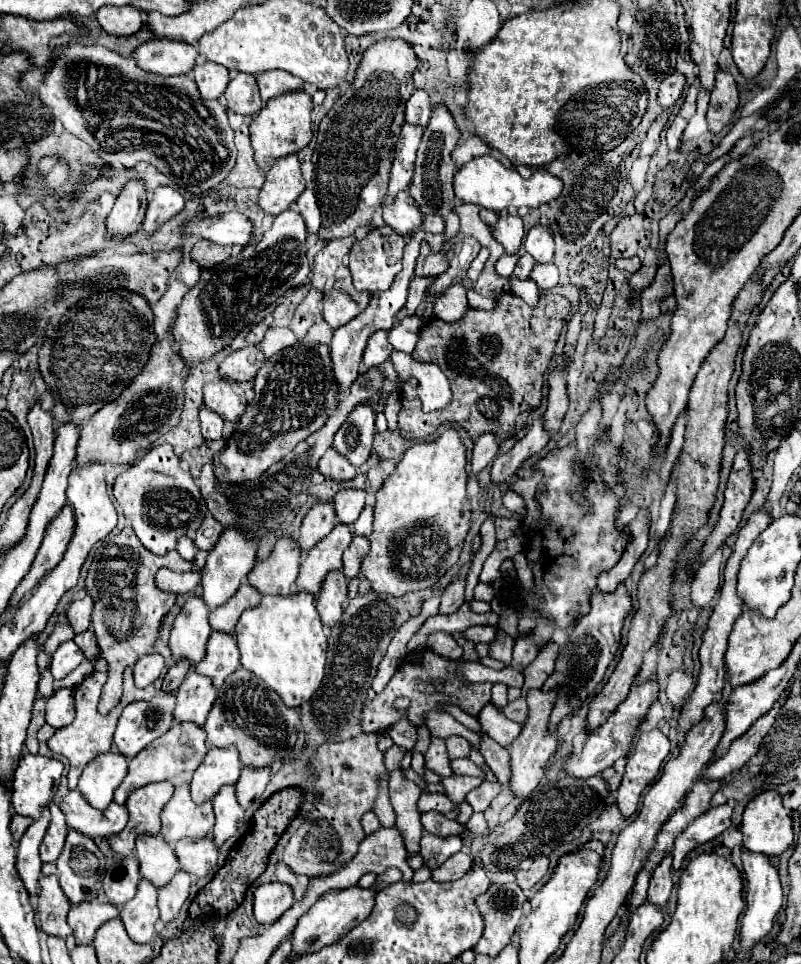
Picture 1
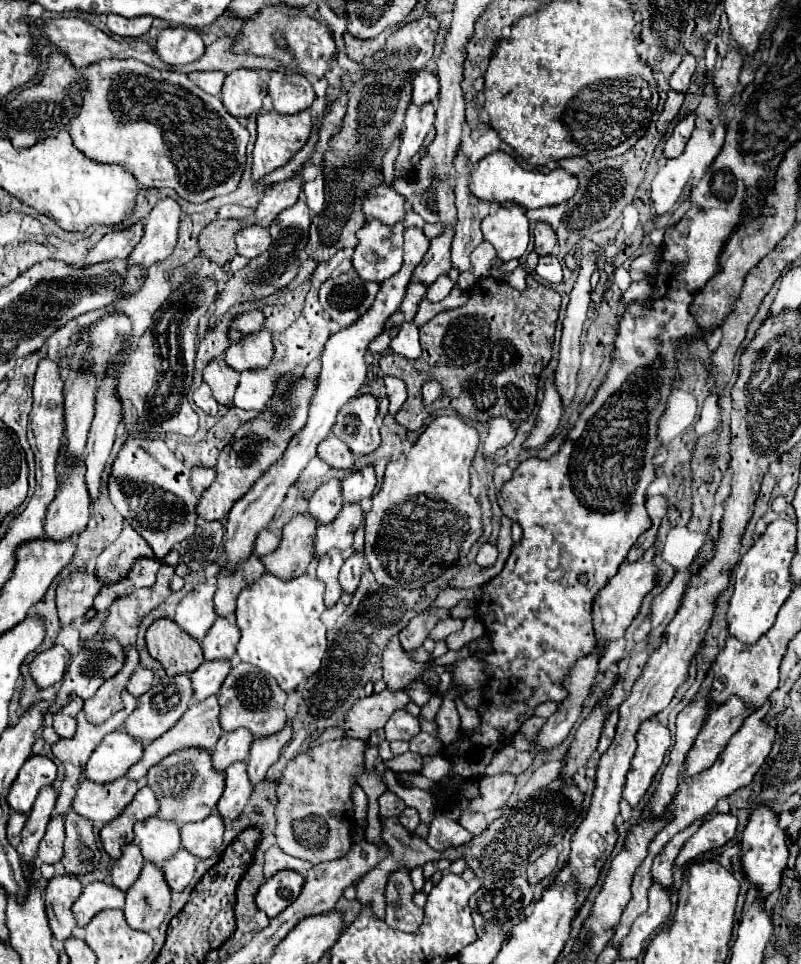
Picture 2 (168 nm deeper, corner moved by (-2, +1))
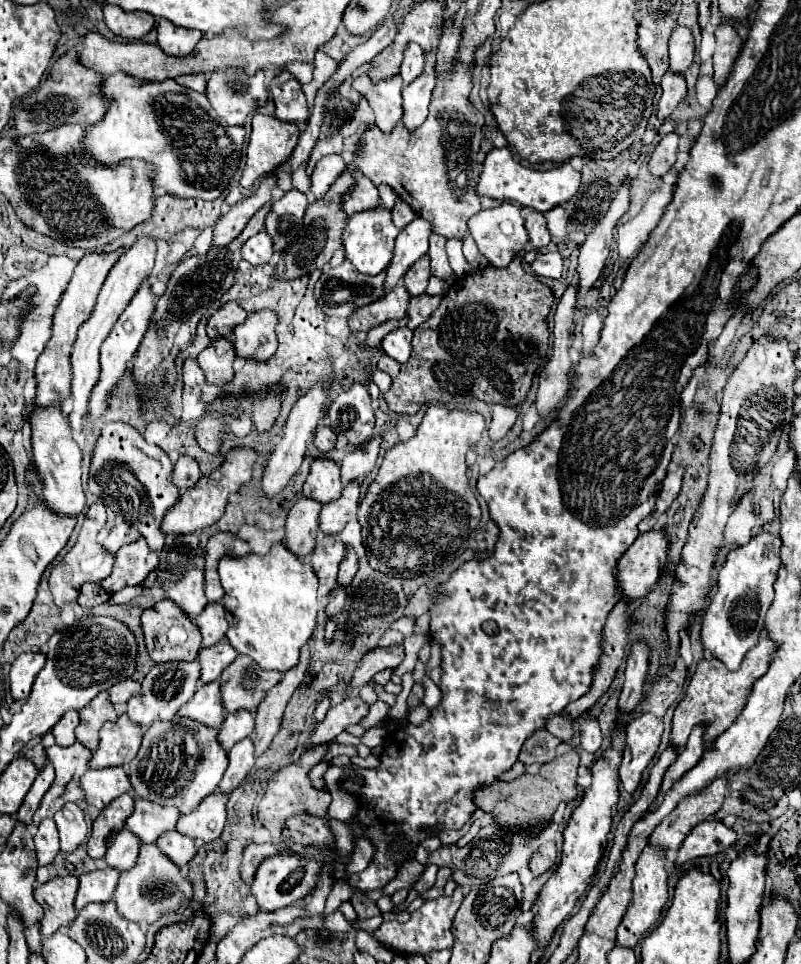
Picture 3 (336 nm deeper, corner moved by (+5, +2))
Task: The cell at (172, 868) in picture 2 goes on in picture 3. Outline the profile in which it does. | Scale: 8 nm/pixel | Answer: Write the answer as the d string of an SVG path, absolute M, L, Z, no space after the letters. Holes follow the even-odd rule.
M172 830L170 834L162 834L162 838L158 838L156 846L162 848L164 854L168 854L172 858L172 862L176 862L178 866L188 864L196 854L194 840L178 834L176 830Z

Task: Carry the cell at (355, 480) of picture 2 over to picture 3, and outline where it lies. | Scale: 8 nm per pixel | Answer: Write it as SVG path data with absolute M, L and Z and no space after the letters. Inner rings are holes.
M374 436L374 438L370 438L370 442L364 442L354 452L344 456L344 460L342 460L342 484L364 478L366 474L372 472L372 468L376 466L376 458L378 458L382 440L384 440L382 436Z

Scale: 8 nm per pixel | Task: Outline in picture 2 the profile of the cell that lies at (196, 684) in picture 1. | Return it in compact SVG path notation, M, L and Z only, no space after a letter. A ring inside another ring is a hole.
M205 661L197 671L191 673L193 683L193 699L203 701L207 697L219 695L219 689L231 671L231 663L227 661Z

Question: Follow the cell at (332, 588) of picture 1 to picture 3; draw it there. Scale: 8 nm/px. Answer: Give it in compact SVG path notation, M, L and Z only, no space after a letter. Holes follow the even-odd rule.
M322 534L316 542L316 548L312 552L312 568L316 576L320 578L318 596L328 596L336 586L338 566L346 554L346 544L340 540L340 536L328 536Z

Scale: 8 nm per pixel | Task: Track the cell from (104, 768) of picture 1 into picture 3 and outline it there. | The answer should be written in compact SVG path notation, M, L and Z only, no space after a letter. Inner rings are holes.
M128 714L118 716L114 722L106 722L100 730L100 746L90 760L90 768L108 768L128 764L142 742L144 730L136 722L130 722Z

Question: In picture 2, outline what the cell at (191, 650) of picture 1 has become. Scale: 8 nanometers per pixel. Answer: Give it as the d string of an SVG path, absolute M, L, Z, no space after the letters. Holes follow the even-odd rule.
M203 583L203 585L197 585L193 591L189 591L183 597L183 601L177 605L175 621L185 633L189 633L197 641L205 639L209 627L217 619L215 609L211 609L213 593L215 593L215 587Z

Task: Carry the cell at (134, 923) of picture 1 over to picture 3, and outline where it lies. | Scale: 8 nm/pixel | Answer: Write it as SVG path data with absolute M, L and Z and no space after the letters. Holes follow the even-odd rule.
M142 844L140 846L140 856L134 868L126 870L126 874L120 874L116 892L114 892L114 902L118 906L118 912L132 920L132 922L146 922L152 924L160 920L162 916L176 912L180 906L184 906L184 892L180 888L180 882L188 882L182 878L180 868L156 846L156 844Z

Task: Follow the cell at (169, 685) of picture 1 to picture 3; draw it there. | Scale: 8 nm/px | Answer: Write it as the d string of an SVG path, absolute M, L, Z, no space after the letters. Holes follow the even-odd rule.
M170 598L160 600L152 608L142 614L142 630L146 636L146 648L154 662L168 662L168 660L194 660L200 650L200 630L198 624L186 616L184 610L178 610Z

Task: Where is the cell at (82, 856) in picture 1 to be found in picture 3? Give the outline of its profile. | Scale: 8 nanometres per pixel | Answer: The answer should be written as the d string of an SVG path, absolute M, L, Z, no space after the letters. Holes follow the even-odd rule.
M68 802L64 804L56 814L54 814L54 822L58 826L60 832L60 846L64 852L72 852L76 850L82 840L86 838L86 822L84 822L84 812L80 810L78 804Z

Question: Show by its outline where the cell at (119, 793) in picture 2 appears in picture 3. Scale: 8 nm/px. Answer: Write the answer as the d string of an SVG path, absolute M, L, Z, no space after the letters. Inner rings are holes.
M124 766L102 768L102 770L88 770L82 776L82 788L86 792L86 802L102 810L114 798L128 792L132 788Z

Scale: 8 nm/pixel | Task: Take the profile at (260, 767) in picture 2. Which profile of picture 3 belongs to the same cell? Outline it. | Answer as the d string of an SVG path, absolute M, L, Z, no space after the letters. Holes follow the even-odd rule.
M304 646L298 666L294 666L294 670L288 670L282 676L282 680L272 690L266 692L266 698L258 706L258 710L256 710L256 730L254 730L256 756L260 756L270 746L272 738L280 730L284 708L286 708L288 700L292 698L294 690L304 680L304 674L308 670L308 662L310 662L310 646Z

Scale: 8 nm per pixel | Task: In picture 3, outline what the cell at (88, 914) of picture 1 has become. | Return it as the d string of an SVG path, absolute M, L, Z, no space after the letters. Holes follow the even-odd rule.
M106 866L80 876L80 888L76 896L76 908L84 908L90 902L108 902L116 890L118 870Z

